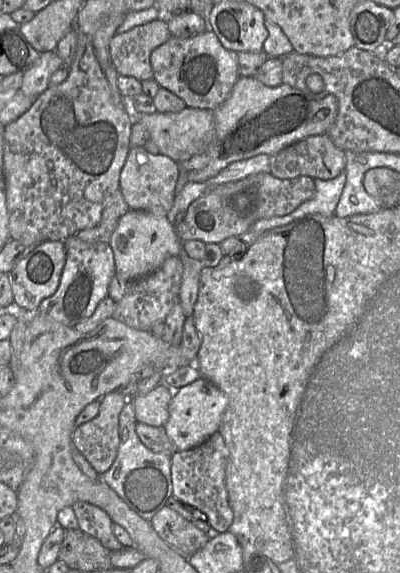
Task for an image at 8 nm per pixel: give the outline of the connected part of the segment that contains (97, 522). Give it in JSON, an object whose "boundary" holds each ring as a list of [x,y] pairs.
{"boundary":[[[77,501],[72,505],[79,529],[101,542],[110,551],[124,546],[117,540],[112,531],[112,520],[101,508],[88,502]]]}

